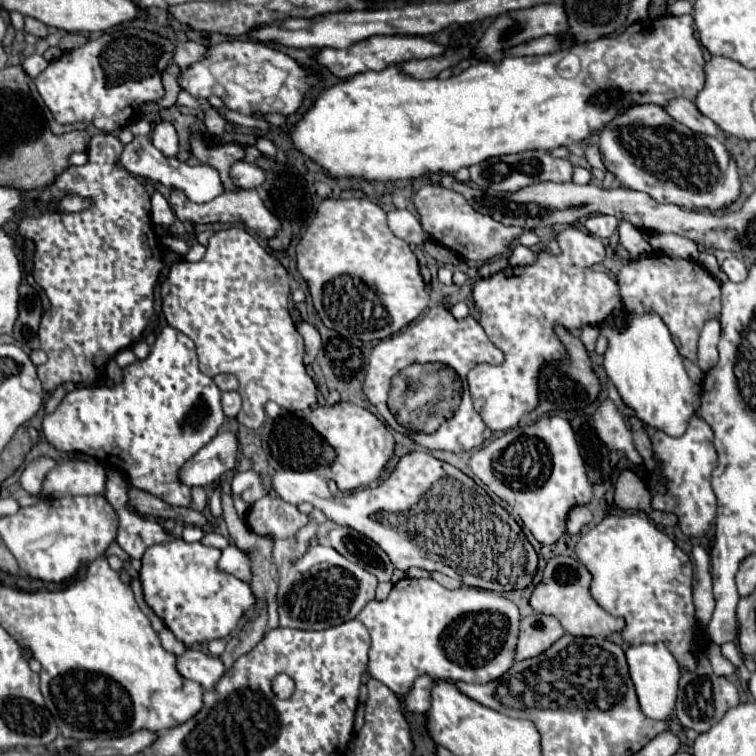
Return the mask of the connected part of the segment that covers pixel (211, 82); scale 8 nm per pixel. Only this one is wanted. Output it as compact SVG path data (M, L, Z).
M230 41L208 47L202 61L184 69L180 85L194 97L218 95L224 105L244 115L254 113L294 113L306 95L306 91L318 81L318 77L304 71L292 57L258 41Z

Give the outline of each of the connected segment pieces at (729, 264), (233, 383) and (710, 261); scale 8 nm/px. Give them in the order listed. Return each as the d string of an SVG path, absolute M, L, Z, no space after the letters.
M736 257L724 259L722 271L728 275L730 281L744 281L744 279L746 279L746 273L748 273L748 271L746 271L746 265L744 265L740 259L736 259Z
M216 375L214 383L220 391L238 391L238 379L232 375Z
M700 253L700 265L704 265L704 269L708 269L714 277L720 273L718 261L716 261L714 255L710 255L710 253Z

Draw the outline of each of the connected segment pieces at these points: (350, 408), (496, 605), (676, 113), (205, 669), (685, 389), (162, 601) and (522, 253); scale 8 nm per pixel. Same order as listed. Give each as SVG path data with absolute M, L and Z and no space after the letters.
M336 403L330 407L316 407L310 417L310 425L334 447L336 459L328 467L318 467L316 471L324 481L336 481L340 491L354 491L372 481L378 481L386 463L394 455L394 435L380 423L368 409L354 403Z
M400 579L384 601L370 601L356 617L370 633L370 661L366 675L384 683L398 697L410 693L412 683L420 675L436 675L442 679L460 679L466 683L490 683L504 675L514 663L514 649L518 641L518 607L492 591L476 587L460 587L456 591L444 589L434 579Z
M674 97L672 101L668 101L668 105L664 105L664 111L676 119L678 123L686 125L688 129L696 131L696 133L706 133L706 135L714 135L714 137L726 137L708 117L704 117L696 105L684 97Z
M188 649L184 655L180 655L176 667L182 677L200 683L206 691L212 689L212 685L216 685L216 681L226 671L224 663L218 657L212 657L196 649Z
M628 313L626 319L602 323L600 333L608 339L604 367L624 405L632 409L634 417L644 425L664 431L670 437L682 437L688 421L700 409L700 387L686 375L682 357L664 321L654 313Z
M184 539L152 545L142 557L140 581L144 585L146 603L188 647L200 641L228 637L242 613L256 605L250 585L220 571L216 567L218 559L220 549L204 547L198 541L186 543Z
M516 244L508 258L511 266L524 266L532 264L536 260L536 253L528 247Z

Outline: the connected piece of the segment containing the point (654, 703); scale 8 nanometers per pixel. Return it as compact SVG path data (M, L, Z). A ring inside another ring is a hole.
M654 643L654 645L628 647L626 661L628 661L632 683L636 687L640 711L650 719L658 719L658 721L668 719L676 705L676 691L678 691L678 679L680 679L680 665L676 663L674 655L668 651L664 643Z

